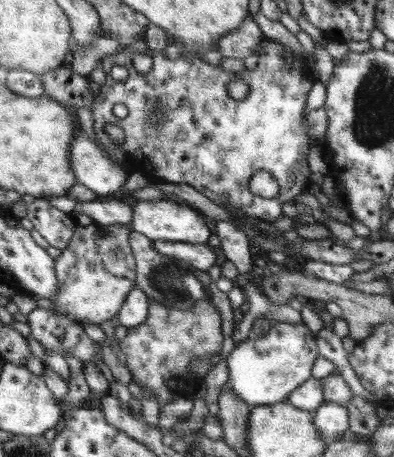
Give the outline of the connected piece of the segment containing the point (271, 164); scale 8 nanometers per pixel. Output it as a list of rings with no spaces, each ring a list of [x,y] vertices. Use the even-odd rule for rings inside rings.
[[[265,38],[257,48],[257,67],[230,73],[205,62],[198,54],[191,53],[179,42],[173,41],[163,50],[141,48],[153,59],[149,72],[141,73],[135,69],[132,61],[139,48],[129,44],[102,59],[101,68],[106,74],[106,81],[100,86],[92,104],[95,134],[103,136],[105,130],[114,143],[119,144],[119,150],[125,152],[130,169],[144,174],[150,183],[188,184],[201,194],[205,193],[209,200],[219,206],[226,202],[234,206],[236,212],[244,212],[247,216],[261,220],[272,222],[282,216],[282,204],[294,202],[295,196],[307,191],[311,183],[309,176],[312,172],[307,162],[310,135],[303,125],[303,120],[306,120],[303,114],[315,78],[308,64],[301,57],[296,58],[289,47]],[[115,66],[127,68],[129,75],[125,82],[111,77],[111,68]],[[234,78],[247,83],[248,93],[243,100],[229,96],[228,86]],[[260,170],[270,172],[277,180],[280,189],[275,198],[263,198],[249,192],[250,178]]]

